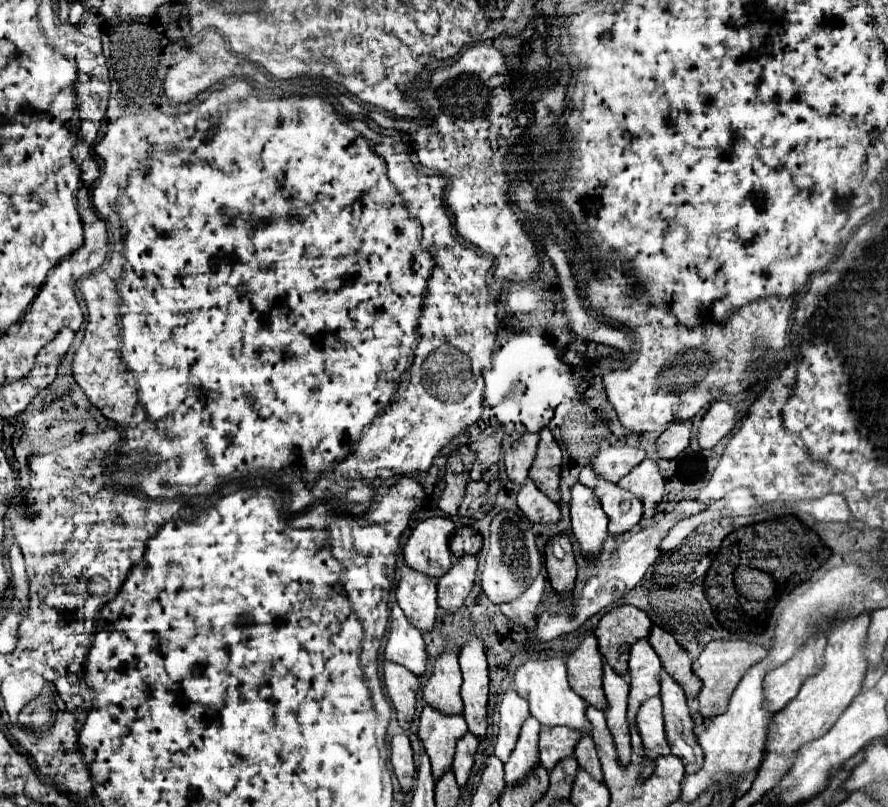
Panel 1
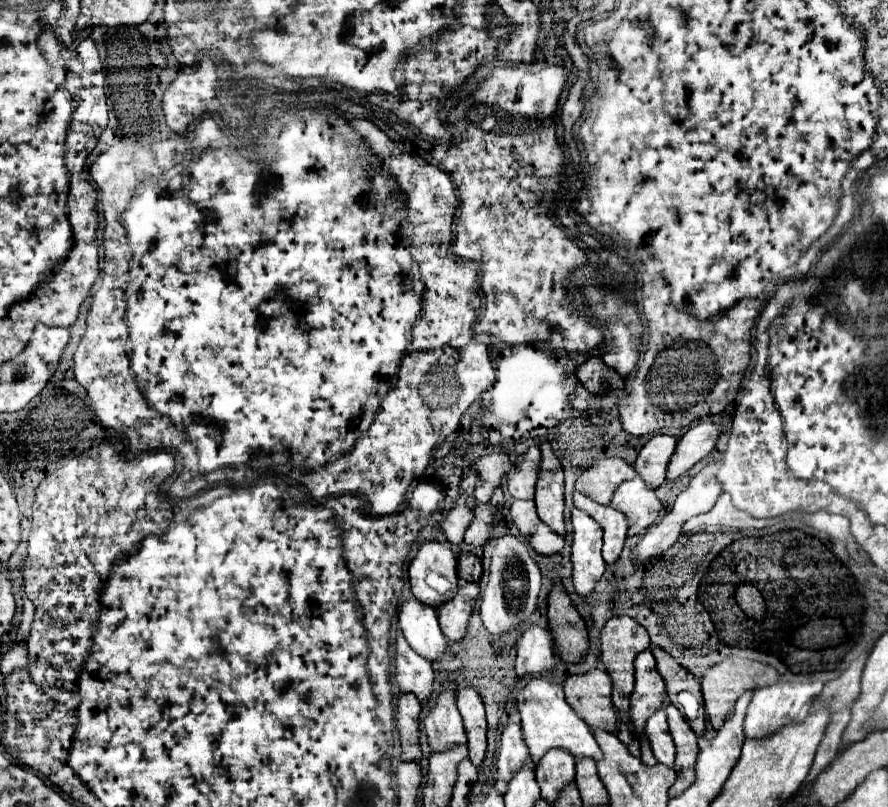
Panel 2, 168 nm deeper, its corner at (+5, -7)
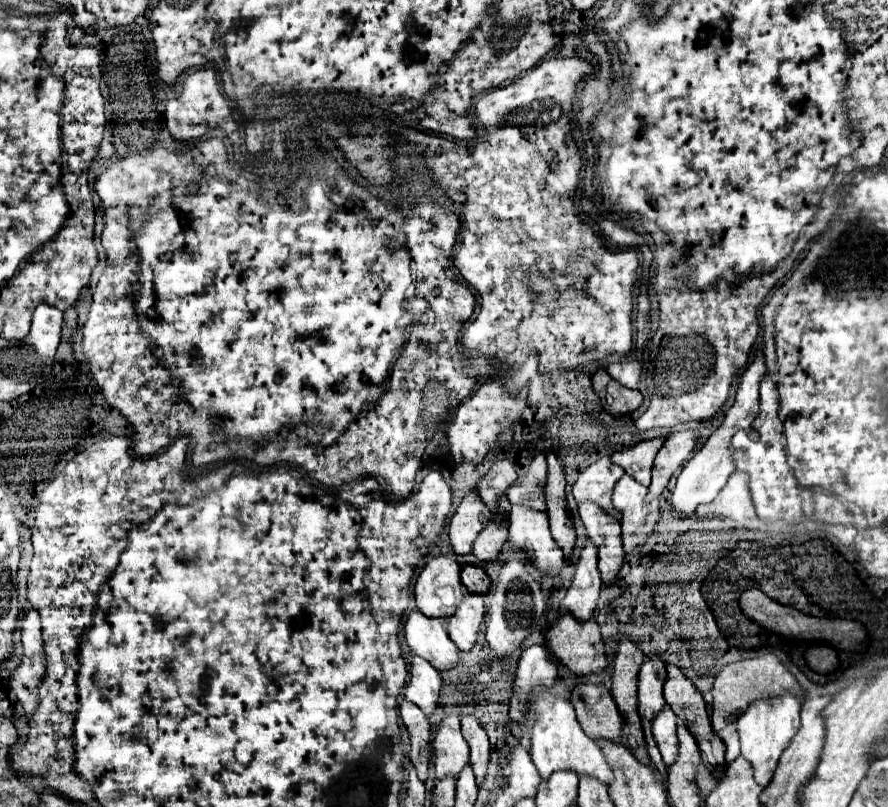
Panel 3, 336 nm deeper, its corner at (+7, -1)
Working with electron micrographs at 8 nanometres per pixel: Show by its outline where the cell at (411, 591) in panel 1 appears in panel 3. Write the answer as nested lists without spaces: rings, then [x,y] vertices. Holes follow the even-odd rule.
[[[412,612],[404,624],[404,636],[410,650],[428,660],[436,670],[450,670],[460,660],[460,650],[438,618],[426,618],[420,612]]]

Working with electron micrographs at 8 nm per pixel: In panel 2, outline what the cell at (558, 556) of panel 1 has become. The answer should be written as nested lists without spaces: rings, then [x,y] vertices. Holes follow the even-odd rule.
[[[554,580],[548,596],[548,626],[564,662],[578,662],[588,650],[588,630],[570,602],[562,580]]]

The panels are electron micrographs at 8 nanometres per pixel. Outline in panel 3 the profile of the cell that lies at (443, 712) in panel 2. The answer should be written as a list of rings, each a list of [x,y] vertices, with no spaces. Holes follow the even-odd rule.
[[[446,716],[434,734],[436,752],[436,778],[458,778],[460,770],[468,764],[470,750],[460,734],[460,718]]]

